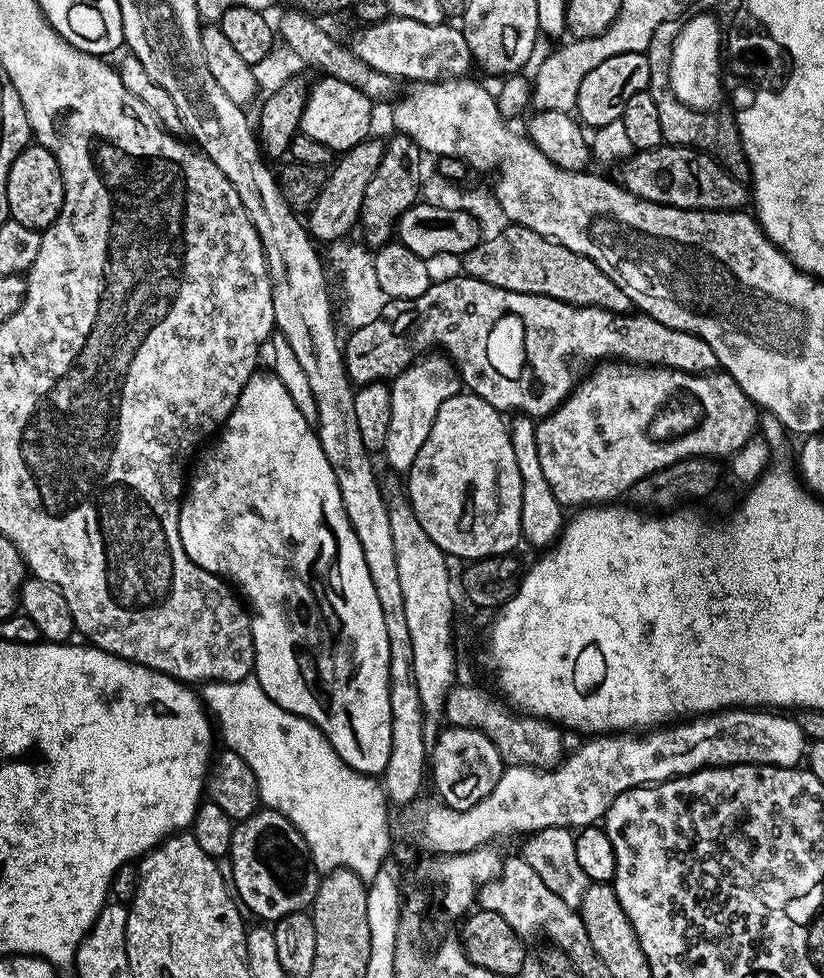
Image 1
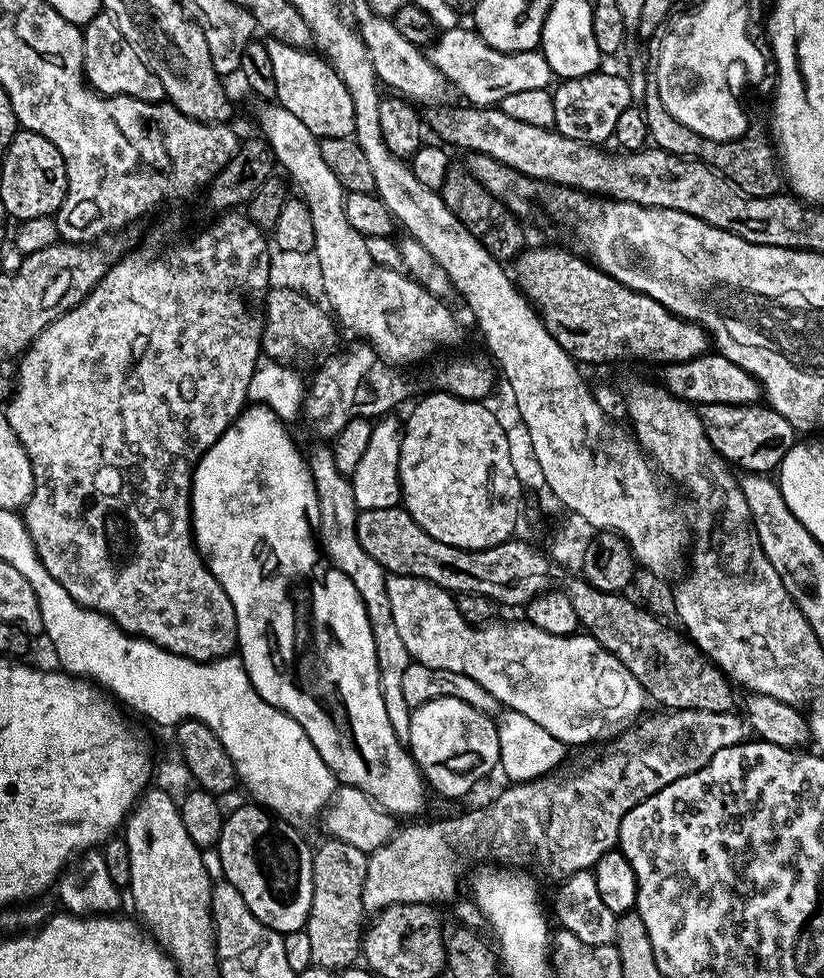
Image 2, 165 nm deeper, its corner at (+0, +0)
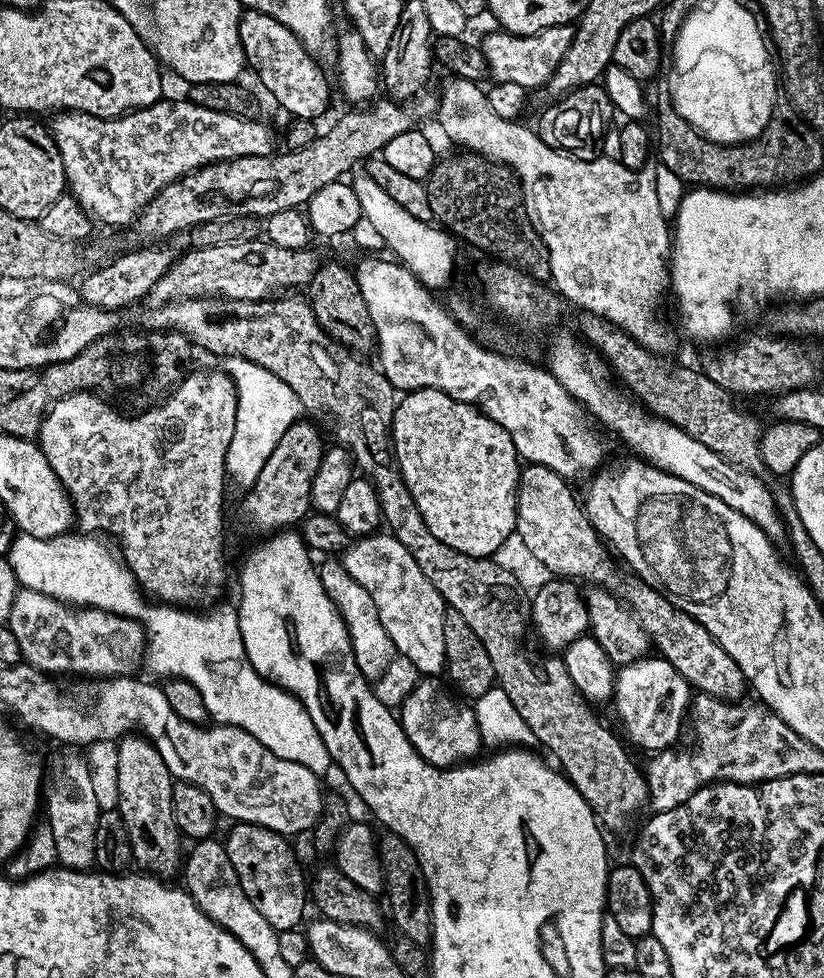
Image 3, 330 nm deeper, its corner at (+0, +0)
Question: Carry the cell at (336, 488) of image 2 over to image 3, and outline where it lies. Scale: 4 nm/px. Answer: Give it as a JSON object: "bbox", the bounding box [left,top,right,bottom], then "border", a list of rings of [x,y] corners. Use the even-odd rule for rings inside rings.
{"bbox":[318,558,398,682],"border":[[[328,558],[325,560],[328,561],[324,565],[321,563],[318,568],[322,586],[326,590],[330,602],[334,602],[334,606],[346,626],[350,636],[350,646],[354,650],[354,662],[358,666],[358,670],[369,682],[375,682],[378,678],[382,678],[386,666],[390,666],[390,662],[398,654],[394,642],[390,642],[390,634],[386,634],[386,626],[382,626],[382,618],[378,618],[378,606],[374,606],[374,598],[370,598],[366,586],[358,586],[358,582],[354,582],[354,578],[350,578],[350,574],[344,569],[343,563],[339,559]]]}

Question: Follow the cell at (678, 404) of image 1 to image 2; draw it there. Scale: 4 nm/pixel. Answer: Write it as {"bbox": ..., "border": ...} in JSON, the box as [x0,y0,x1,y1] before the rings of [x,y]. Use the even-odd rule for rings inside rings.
{"bbox":[699,404,798,474],"border":[[[706,404],[699,409],[700,417],[704,423],[704,429],[708,440],[718,453],[721,460],[729,465],[741,464],[743,471],[748,474],[772,474],[772,471],[783,462],[789,459],[790,453],[798,443],[798,433],[790,426],[782,414],[774,409],[760,404]]]}

